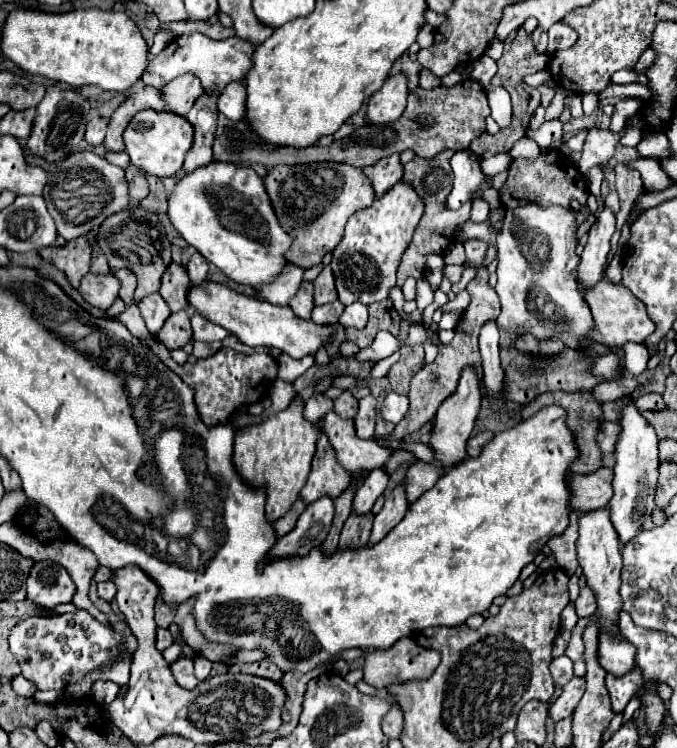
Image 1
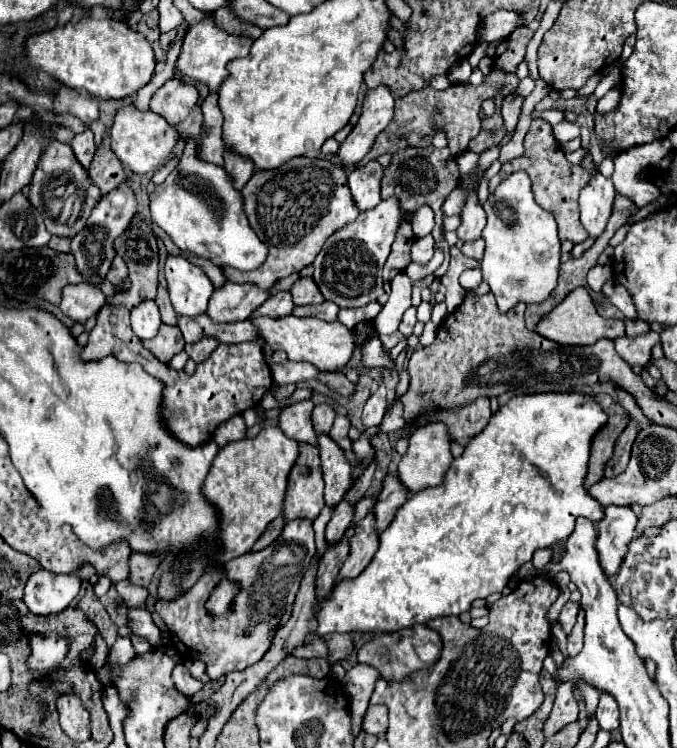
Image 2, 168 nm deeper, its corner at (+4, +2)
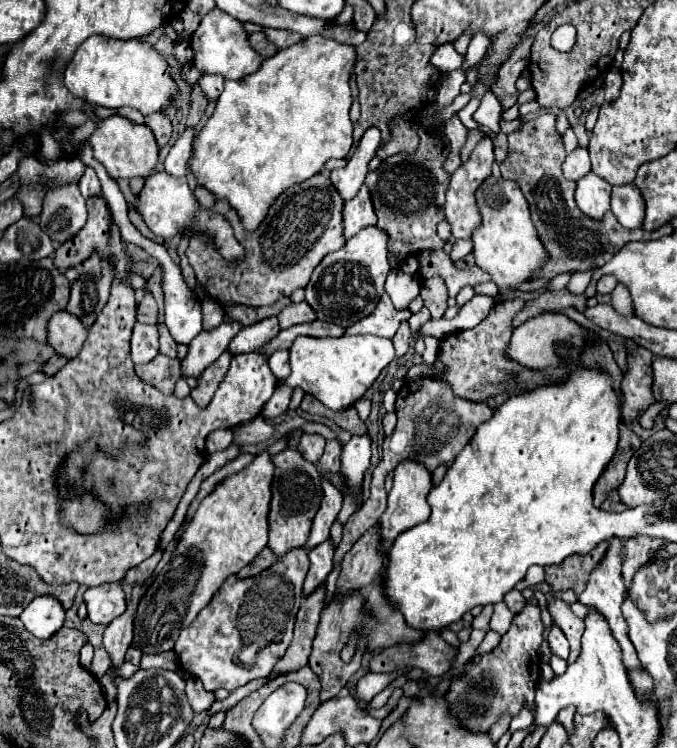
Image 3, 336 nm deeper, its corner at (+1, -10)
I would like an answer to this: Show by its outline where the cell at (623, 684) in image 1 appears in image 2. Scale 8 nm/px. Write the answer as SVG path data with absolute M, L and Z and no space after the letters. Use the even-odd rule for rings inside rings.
M600 694L596 720L598 720L600 730L612 732L618 728L618 708L616 708L616 700L610 694Z

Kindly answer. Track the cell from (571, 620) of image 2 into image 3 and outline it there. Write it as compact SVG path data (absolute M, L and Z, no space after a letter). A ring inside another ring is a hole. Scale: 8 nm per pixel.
M553 624L551 634L549 634L549 648L551 648L553 654L557 654L557 656L567 660L567 656L569 656L569 640L563 634L563 630L559 626L555 626L555 624Z

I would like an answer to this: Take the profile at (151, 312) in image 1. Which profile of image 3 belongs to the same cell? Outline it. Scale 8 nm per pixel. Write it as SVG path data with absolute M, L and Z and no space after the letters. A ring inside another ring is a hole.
M137 322L131 338L131 356L135 364L145 364L159 354L159 334L157 326Z

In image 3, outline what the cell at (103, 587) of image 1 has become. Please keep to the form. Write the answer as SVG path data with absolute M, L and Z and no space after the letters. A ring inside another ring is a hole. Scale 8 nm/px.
M119 582L101 584L97 588L87 588L83 598L87 604L87 616L95 624L109 624L127 608L125 594Z

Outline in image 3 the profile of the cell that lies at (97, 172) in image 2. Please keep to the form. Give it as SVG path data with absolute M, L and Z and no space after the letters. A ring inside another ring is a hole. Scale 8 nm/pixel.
M89 198L89 220L85 228L71 238L67 244L61 244L55 250L55 266L65 272L69 266L77 266L85 260L85 256L91 256L93 250L105 252L109 242L109 230L111 230L111 208L109 204L99 198Z

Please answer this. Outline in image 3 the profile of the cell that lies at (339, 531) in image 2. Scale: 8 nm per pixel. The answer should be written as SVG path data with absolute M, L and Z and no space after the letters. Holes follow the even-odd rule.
M325 540L323 544L309 550L311 568L307 572L307 580L303 586L305 594L311 594L319 584L325 582L327 574L333 570L333 554L335 554L335 544L331 540Z

